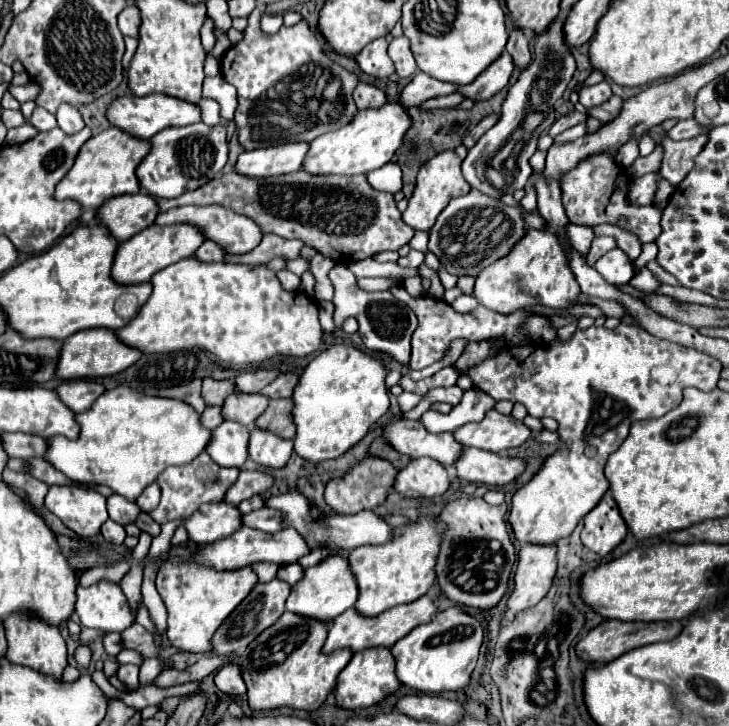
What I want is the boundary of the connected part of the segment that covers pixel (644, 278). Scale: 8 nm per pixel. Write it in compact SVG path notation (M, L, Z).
M643 268L633 280L631 280L631 286L637 288L637 290L643 290L643 292L651 292L651 290L657 290L661 286L661 282L653 276L653 272L649 268Z

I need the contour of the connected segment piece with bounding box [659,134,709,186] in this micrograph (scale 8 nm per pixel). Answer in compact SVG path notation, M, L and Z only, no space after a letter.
M663 134L661 146L665 150L665 156L663 156L661 170L659 170L663 174L663 178L669 180L671 186L677 186L687 176L687 172L693 168L695 156L703 150L703 146L707 142L709 142L707 134L689 138L689 140L681 140L681 142L675 142L667 134Z

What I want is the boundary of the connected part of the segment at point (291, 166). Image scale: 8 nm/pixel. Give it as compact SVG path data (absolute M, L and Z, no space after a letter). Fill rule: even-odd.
M283 144L279 148L261 148L243 152L237 158L235 172L249 178L269 178L299 170L309 144Z

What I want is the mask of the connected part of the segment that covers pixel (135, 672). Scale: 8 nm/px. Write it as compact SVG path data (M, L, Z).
M121 664L121 680L129 686L129 690L137 690L137 678L139 678L139 666L137 664Z

